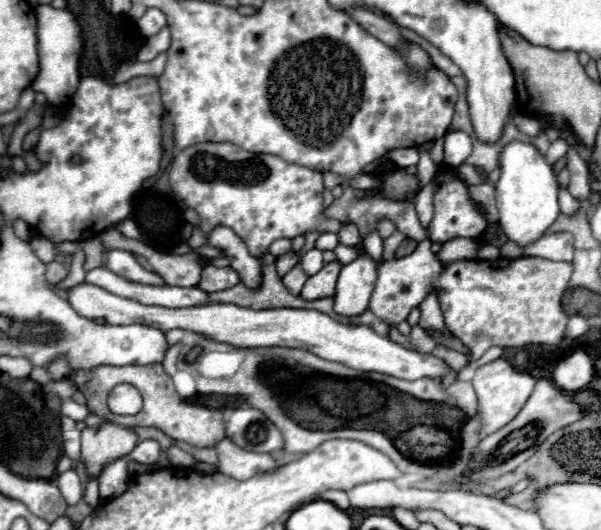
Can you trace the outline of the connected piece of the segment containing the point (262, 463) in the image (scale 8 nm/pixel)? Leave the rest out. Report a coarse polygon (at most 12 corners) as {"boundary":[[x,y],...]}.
{"boundary":[[224,438],[218,446],[218,470],[236,480],[274,472],[272,454],[238,448]]}

